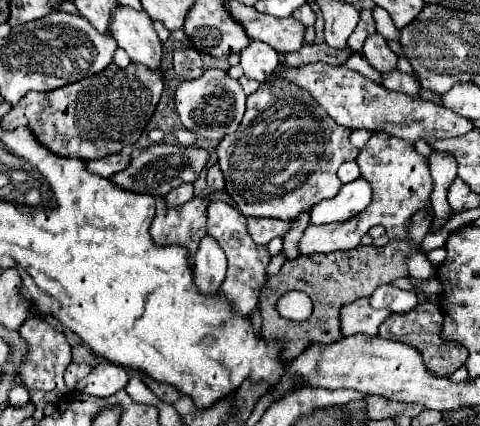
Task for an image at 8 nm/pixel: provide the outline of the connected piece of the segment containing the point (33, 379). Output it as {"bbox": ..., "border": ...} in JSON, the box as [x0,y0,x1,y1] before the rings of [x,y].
{"bbox":[18,314,72,392],"border":[[[28,314],[28,318],[24,320],[24,324],[20,326],[18,332],[26,338],[26,342],[28,342],[28,346],[30,346],[30,352],[28,352],[22,368],[18,370],[20,382],[22,382],[28,390],[42,390],[42,392],[62,390],[62,392],[66,392],[66,386],[64,386],[62,376],[64,376],[66,366],[68,366],[70,360],[72,360],[72,352],[70,352],[70,344],[68,344],[68,340],[66,340],[64,332],[58,330],[58,328],[54,328],[54,324],[42,320],[38,314],[32,314],[32,316]]]}

